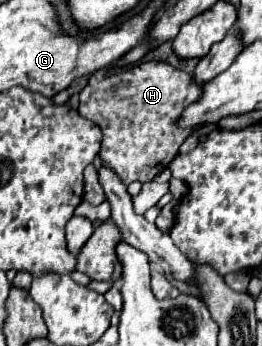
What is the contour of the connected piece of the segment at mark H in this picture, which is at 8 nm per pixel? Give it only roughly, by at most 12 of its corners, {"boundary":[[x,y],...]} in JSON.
{"boundary":[[164,61],[90,75],[82,117],[102,163],[152,181],[198,129],[202,95]]}

